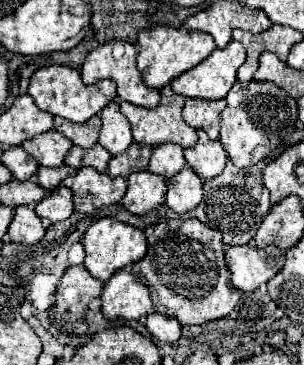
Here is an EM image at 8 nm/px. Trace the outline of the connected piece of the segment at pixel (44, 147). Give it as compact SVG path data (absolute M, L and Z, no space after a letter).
M49 130L49 132L43 132L41 136L33 136L25 140L21 146L41 166L57 166L57 164L63 164L65 154L73 144L65 136L61 136L61 132Z

